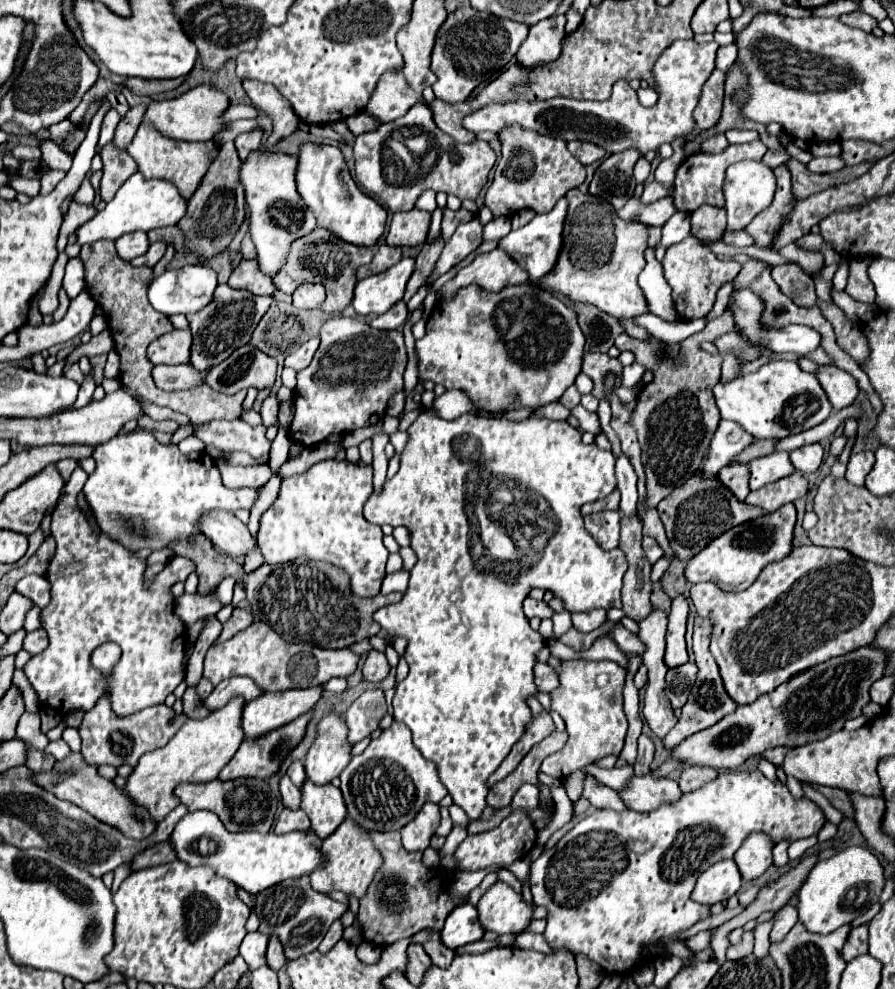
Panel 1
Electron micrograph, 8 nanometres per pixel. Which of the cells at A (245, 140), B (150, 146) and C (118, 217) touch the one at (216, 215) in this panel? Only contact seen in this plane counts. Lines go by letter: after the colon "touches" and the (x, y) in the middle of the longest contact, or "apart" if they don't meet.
A: touches (237, 151)
B: touches (206, 172)
C: touches (185, 213)

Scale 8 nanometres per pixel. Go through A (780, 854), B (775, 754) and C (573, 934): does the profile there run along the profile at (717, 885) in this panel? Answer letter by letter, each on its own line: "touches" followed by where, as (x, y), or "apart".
A: apart
B: apart
C: touches (697, 879)

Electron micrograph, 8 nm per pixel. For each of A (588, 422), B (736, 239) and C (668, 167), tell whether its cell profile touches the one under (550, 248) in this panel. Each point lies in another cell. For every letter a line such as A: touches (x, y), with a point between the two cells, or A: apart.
A: apart
B: apart
C: apart

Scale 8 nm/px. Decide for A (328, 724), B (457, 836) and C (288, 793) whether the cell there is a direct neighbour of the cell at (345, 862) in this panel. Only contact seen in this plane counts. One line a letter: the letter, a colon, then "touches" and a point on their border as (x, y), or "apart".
A: apart
B: apart
C: apart

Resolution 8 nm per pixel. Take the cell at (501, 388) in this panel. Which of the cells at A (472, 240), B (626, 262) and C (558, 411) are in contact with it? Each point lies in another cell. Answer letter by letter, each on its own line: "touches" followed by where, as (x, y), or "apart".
A: apart
B: touches (555, 293)
C: touches (548, 403)

